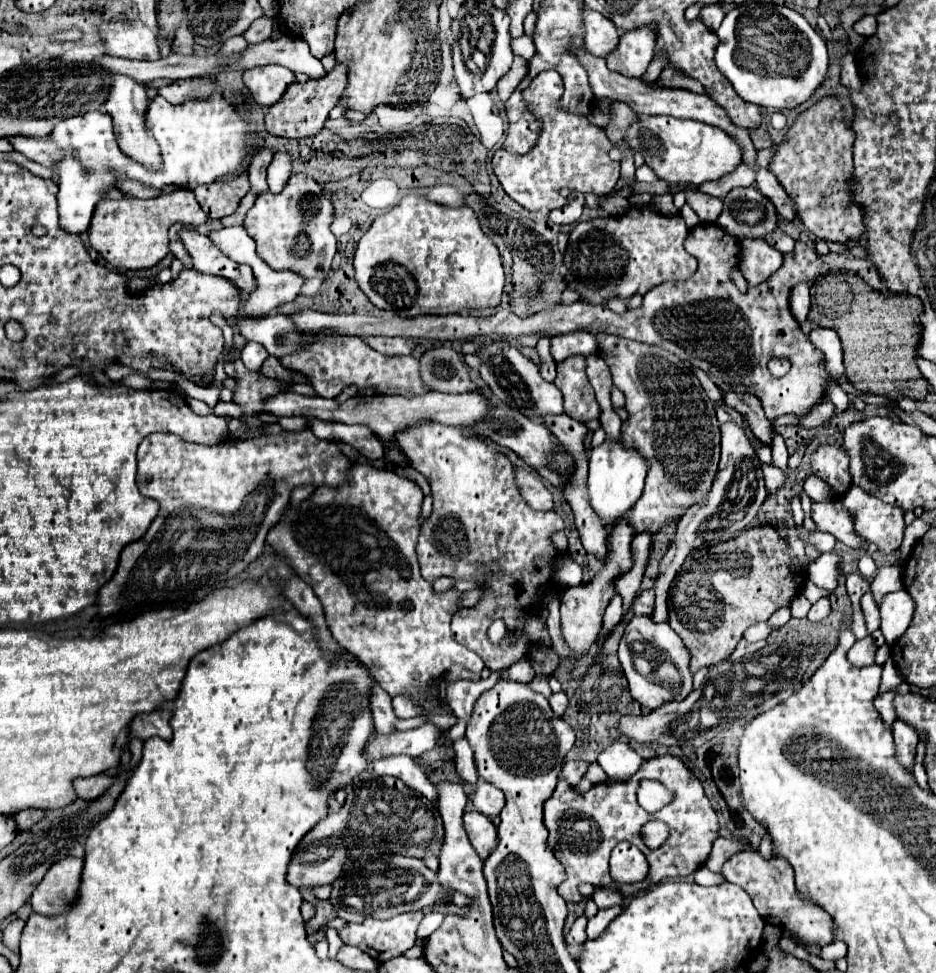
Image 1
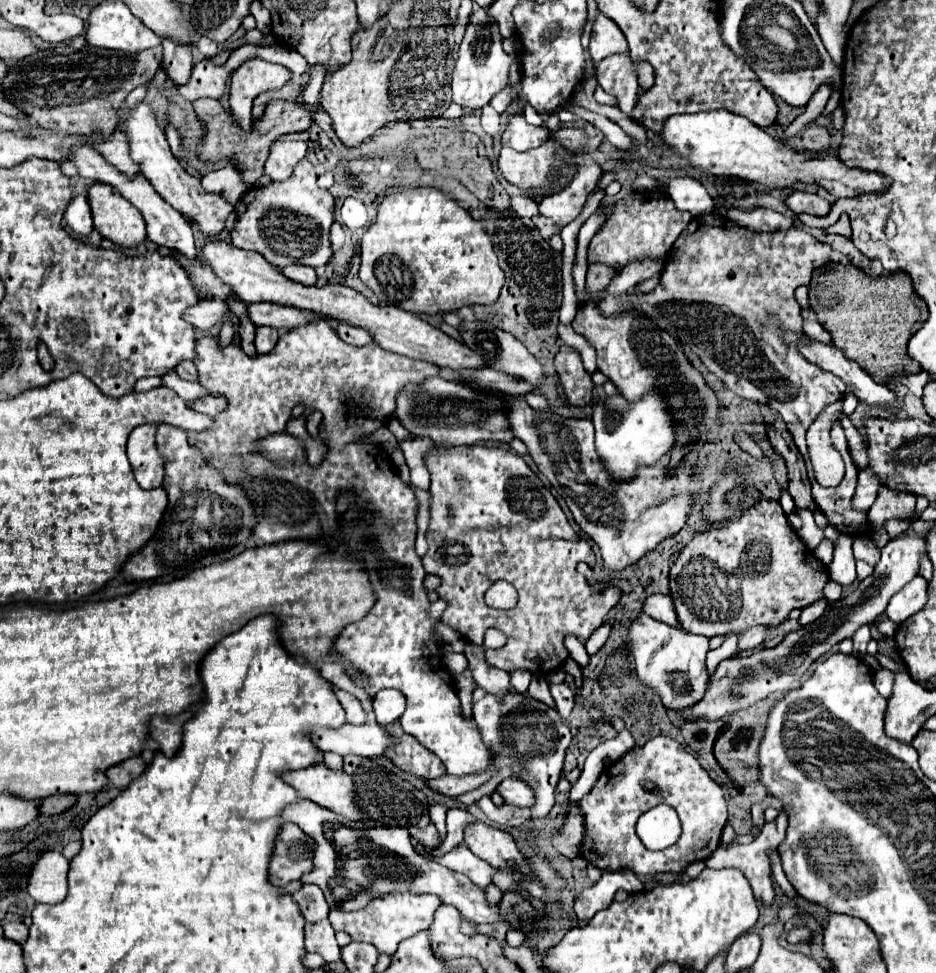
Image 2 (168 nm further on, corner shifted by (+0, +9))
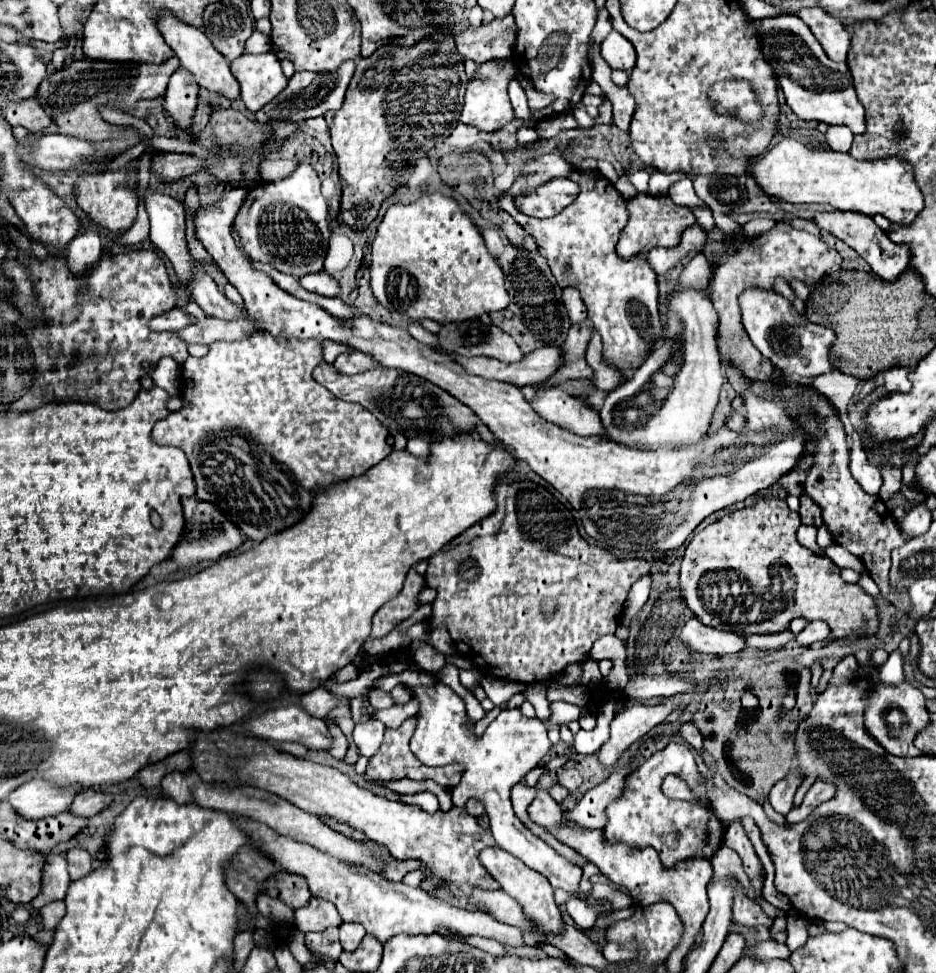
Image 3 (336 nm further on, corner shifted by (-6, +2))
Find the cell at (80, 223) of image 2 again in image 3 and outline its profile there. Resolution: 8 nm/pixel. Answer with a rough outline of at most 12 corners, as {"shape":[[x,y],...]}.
{"shape":[[97,229],[81,231],[69,245],[71,271],[89,271],[101,257]]}

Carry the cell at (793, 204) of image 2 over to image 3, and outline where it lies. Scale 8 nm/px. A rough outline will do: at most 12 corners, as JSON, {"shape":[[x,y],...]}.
{"shape":[[851,211],[815,213],[813,223],[853,247],[873,273],[895,281],[909,249],[873,219]]}

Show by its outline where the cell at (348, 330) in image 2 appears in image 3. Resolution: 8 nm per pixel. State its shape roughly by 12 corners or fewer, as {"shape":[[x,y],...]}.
{"shape":[[323,341],[325,361],[331,363],[341,353],[353,351],[337,341]]}

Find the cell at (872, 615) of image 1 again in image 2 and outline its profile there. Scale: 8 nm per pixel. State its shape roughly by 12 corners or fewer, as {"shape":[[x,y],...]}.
{"shape":[[869,626],[853,636],[851,654],[863,660],[871,640]]}

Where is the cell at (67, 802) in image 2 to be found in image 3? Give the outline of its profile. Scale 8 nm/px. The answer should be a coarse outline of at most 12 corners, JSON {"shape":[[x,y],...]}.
{"shape":[[85,789],[75,795],[69,813],[93,817],[111,797],[101,789]]}

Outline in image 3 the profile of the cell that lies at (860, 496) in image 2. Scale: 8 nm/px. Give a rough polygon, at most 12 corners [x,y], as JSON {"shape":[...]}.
{"shape":[[859,431],[851,433],[851,473],[879,495],[881,473],[867,461]]}

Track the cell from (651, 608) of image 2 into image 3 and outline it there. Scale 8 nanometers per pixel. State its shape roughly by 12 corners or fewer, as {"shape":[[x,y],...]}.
{"shape":[[697,617],[679,629],[679,639],[707,655],[741,651],[743,637],[715,631]]}

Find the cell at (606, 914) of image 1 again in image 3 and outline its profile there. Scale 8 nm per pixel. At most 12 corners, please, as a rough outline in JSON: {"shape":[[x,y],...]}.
{"shape":[[579,897],[567,901],[565,911],[581,929],[591,929],[597,911]]}

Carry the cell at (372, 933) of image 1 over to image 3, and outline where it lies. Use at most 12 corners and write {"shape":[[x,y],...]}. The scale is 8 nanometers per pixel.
{"shape":[[249,821],[251,841],[385,945],[449,927],[523,945],[519,929],[339,863]]}

